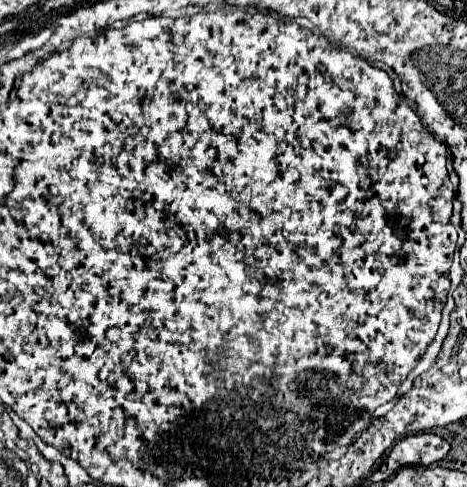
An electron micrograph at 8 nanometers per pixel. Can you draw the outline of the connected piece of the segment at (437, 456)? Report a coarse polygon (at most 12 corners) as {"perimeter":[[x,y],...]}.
{"perimeter":[[431,432],[400,440],[385,460],[398,466],[430,466],[450,444]]}

